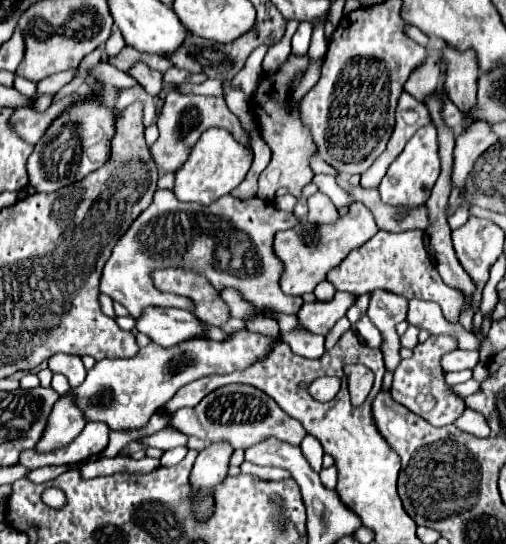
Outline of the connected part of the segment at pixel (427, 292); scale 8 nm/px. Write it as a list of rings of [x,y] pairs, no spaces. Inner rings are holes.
[[[380,230],[370,242],[352,250],[336,268],[332,268],[328,272],[328,282],[332,282],[336,290],[346,290],[356,296],[380,288],[400,294],[408,300],[418,298],[436,302],[448,322],[458,322],[458,316],[462,312],[462,294],[442,282],[436,266],[432,266],[432,260],[424,250],[422,230],[408,230],[400,234]]]

